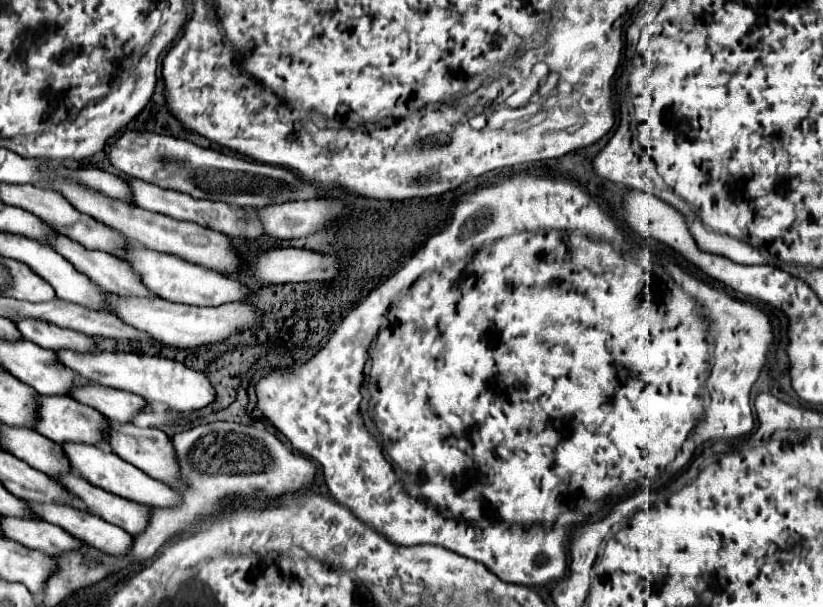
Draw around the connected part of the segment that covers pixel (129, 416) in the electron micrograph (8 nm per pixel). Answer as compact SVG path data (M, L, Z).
M97 383L83 385L83 387L75 389L71 393L71 397L77 399L79 403L85 403L85 405L97 409L107 419L117 421L117 423L133 423L135 415L141 413L147 405L147 401L139 395L127 393L127 391L123 393L119 389L103 387Z

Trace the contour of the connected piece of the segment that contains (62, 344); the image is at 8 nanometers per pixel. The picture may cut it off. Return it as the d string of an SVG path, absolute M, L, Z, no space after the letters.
M21 319L17 321L17 329L23 333L23 339L41 345L43 349L69 349L75 353L91 353L97 349L93 337L83 333L55 327L53 323L45 323L39 319Z

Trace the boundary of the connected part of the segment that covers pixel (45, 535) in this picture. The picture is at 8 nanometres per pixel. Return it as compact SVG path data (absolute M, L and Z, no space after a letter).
M1 517L1 527L7 539L13 539L29 549L43 551L45 555L59 557L71 549L79 549L81 541L71 537L61 527L55 527L41 519L19 519L19 517Z

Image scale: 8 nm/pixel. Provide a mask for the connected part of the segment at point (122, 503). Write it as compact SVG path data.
M63 473L57 479L63 483L65 489L75 493L93 515L125 529L131 535L143 533L143 529L147 527L147 507L145 505L133 503L115 493L107 493L105 489L95 487L87 479L73 475L73 473Z

